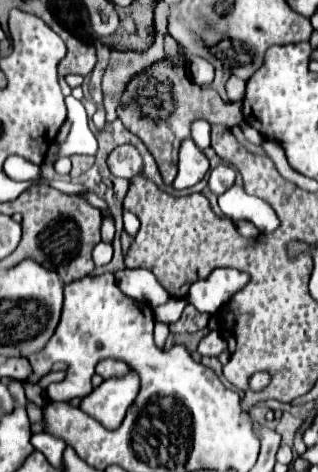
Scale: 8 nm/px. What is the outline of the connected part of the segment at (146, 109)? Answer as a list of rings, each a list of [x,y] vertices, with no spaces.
[[[177,42],[173,44],[175,56],[165,58],[163,62],[147,68],[141,76],[135,76],[121,94],[121,108],[117,108],[117,116],[121,118],[123,126],[141,138],[141,142],[153,154],[167,186],[177,176],[179,144],[189,136],[189,126],[195,118],[205,118],[209,124],[221,124],[227,128],[237,126],[243,120],[241,102],[223,102],[215,90],[201,88],[191,78],[187,78],[185,60],[177,60]]]

